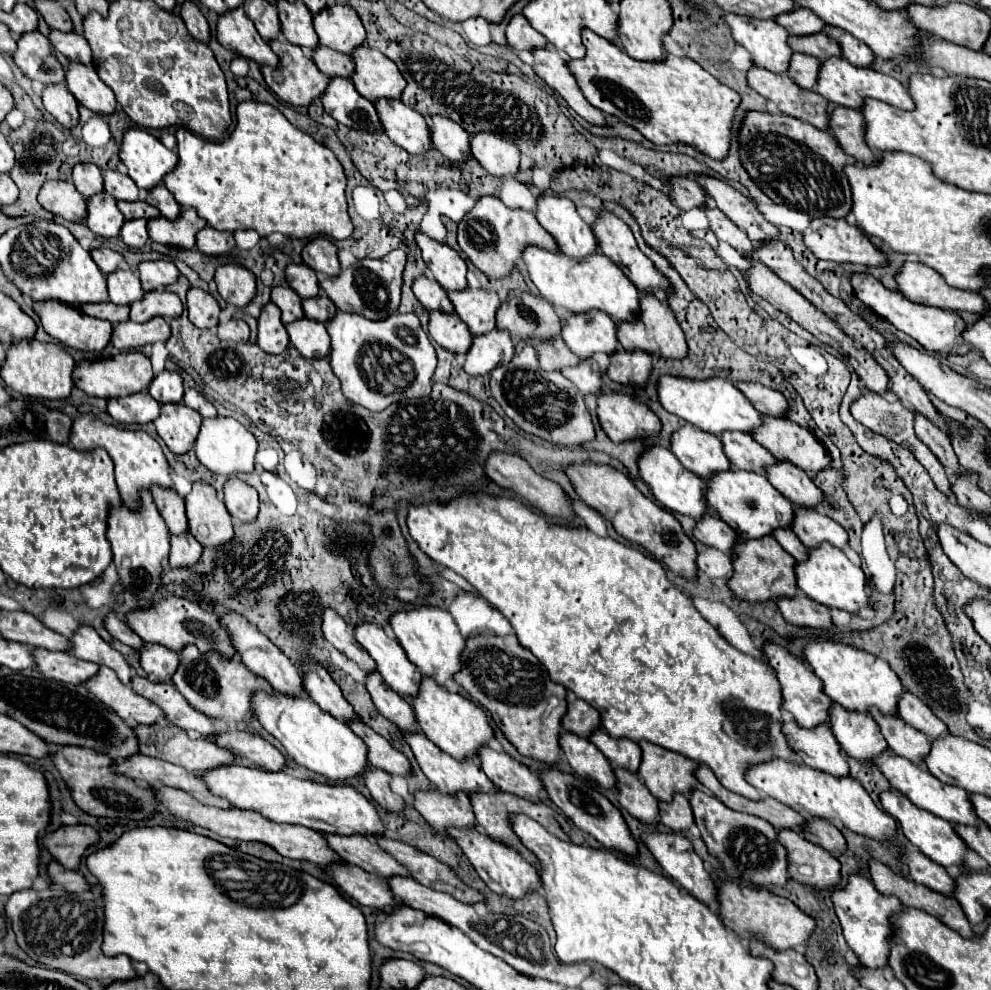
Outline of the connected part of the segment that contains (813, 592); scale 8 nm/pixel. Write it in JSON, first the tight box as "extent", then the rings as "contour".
{"extent":[795,545,871,615],"contour":[[[821,545],[821,549],[809,551],[809,559],[797,563],[795,573],[797,573],[797,587],[801,587],[801,591],[807,597],[811,597],[821,605],[843,609],[851,615],[857,615],[859,609],[863,607],[871,607],[871,595],[867,593],[867,581],[861,567],[855,567],[841,549],[837,551],[831,545]]]}

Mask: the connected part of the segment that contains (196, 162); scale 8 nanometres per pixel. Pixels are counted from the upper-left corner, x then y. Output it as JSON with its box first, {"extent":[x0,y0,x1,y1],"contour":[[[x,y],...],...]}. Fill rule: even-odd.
{"extent":[163,101,353,239],"contour":[[[245,101],[237,105],[237,127],[223,141],[207,141],[187,129],[177,131],[177,155],[179,165],[163,185],[175,195],[177,203],[185,209],[195,209],[211,227],[219,231],[237,231],[253,229],[261,237],[277,231],[287,237],[311,239],[311,237],[329,237],[329,239],[347,239],[353,235],[353,223],[347,213],[345,187],[347,177],[341,163],[331,149],[317,143],[311,135],[293,127],[279,109],[267,103]]]}

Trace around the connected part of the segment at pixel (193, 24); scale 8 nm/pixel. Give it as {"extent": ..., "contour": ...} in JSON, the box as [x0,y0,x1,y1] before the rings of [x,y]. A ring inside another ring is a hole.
{"extent":[181,3,211,43],"contour":[[[185,3],[181,7],[181,19],[185,21],[189,33],[201,41],[201,43],[209,43],[209,37],[211,37],[211,31],[209,31],[209,25],[207,25],[207,19],[203,17],[203,13],[199,11],[199,7],[195,3]]]}

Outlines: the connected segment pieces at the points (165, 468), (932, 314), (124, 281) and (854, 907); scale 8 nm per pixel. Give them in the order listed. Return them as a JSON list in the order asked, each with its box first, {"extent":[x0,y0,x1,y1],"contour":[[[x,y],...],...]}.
[{"extent":[71,415,175,509],"contour":[[[83,415],[73,419],[73,437],[71,445],[79,451],[93,451],[97,447],[103,447],[109,457],[115,463],[115,481],[121,493],[121,499],[129,509],[137,509],[141,505],[141,491],[151,491],[153,485],[159,485],[163,489],[175,489],[173,479],[171,479],[171,465],[165,459],[159,443],[149,437],[145,431],[129,431],[129,429],[119,429],[113,425],[105,425],[93,415]]]},{"extent":[849,273,971,355],"contour":[[[853,273],[849,277],[849,281],[851,281],[855,297],[859,301],[863,301],[879,317],[893,323],[899,331],[913,337],[929,353],[959,353],[959,355],[963,355],[971,349],[961,337],[961,331],[965,329],[965,321],[955,311],[945,311],[945,309],[939,309],[939,307],[925,307],[925,305],[913,303],[913,301],[905,299],[899,291],[885,289],[875,277],[871,277],[867,273]]]},{"extent":[107,269,145,305],"contour":[[[123,269],[107,277],[107,289],[109,289],[109,301],[115,305],[131,305],[135,301],[141,301],[141,297],[145,295],[139,275]]]},{"extent":[831,875,905,969],"contour":[[[851,875],[847,887],[837,889],[831,895],[831,901],[835,905],[835,913],[841,921],[843,935],[847,945],[853,949],[853,953],[859,957],[859,963],[867,969],[885,969],[889,967],[889,953],[891,953],[891,917],[899,915],[901,909],[905,909],[897,897],[885,897],[881,895],[871,881],[867,881],[861,875]]]}]

